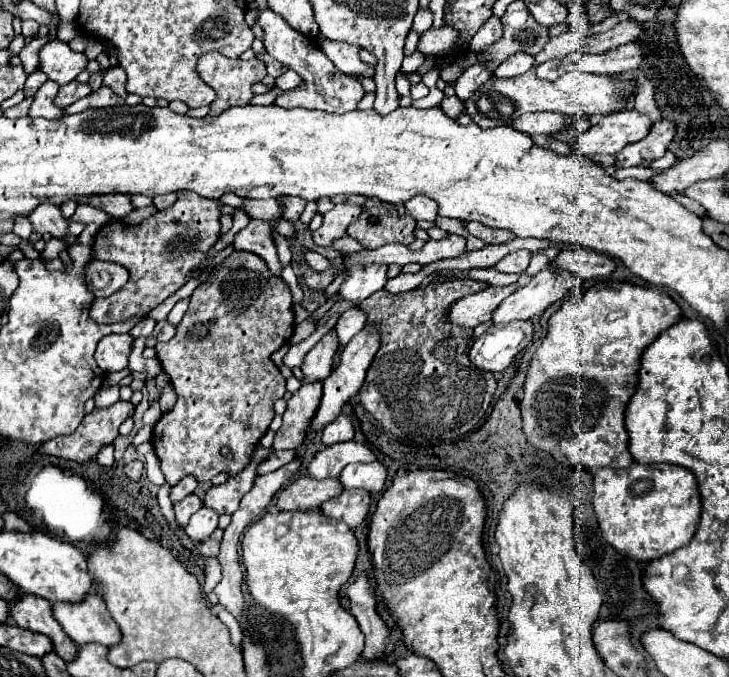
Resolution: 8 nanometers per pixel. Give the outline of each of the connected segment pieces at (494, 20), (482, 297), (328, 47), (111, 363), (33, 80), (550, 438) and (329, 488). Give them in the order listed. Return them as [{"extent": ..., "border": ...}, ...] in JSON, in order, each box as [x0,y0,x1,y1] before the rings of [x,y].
[{"extent":[470,15,502,51],"border":[[[492,15],[492,17],[478,29],[478,33],[472,37],[470,49],[472,49],[472,51],[480,51],[482,47],[488,47],[488,45],[496,43],[500,37],[502,37],[502,23],[500,23],[498,17]]]},{"extent":[450,285,518,329],"border":[[[508,285],[508,287],[488,287],[486,291],[478,291],[474,295],[468,295],[454,303],[450,307],[450,321],[462,327],[474,329],[480,323],[486,323],[492,319],[496,307],[514,291],[518,285]]]},{"extent":[318,39,374,77],"border":[[[322,39],[318,41],[318,47],[322,53],[334,63],[334,67],[342,73],[364,73],[366,77],[374,75],[374,67],[368,67],[366,63],[360,61],[360,47],[354,47],[350,43],[340,43],[340,41],[328,41]]]},{"extent":[94,335,132,373],"border":[[[108,335],[102,337],[94,359],[98,363],[98,367],[104,373],[112,373],[112,371],[122,371],[128,367],[128,355],[132,349],[132,337],[130,335]]]},{"extent":[24,71,48,97],"border":[[[36,71],[36,73],[28,75],[28,79],[26,79],[26,83],[24,83],[24,93],[26,93],[26,97],[34,97],[36,91],[38,91],[46,81],[48,81],[48,79],[46,79],[46,73],[42,73],[42,71]]]},{"extent":[520,283,682,469],"border":[[[612,283],[608,287],[604,285],[596,285],[590,287],[580,299],[568,299],[566,303],[562,303],[562,307],[550,317],[548,321],[548,335],[542,341],[542,345],[534,351],[530,365],[528,365],[528,373],[526,373],[526,385],[524,385],[524,399],[520,401],[520,411],[522,411],[522,429],[524,435],[528,439],[530,445],[534,445],[536,449],[548,451],[558,463],[564,465],[580,465],[586,469],[594,469],[594,467],[614,467],[614,469],[626,469],[630,465],[634,465],[634,459],[628,451],[628,431],[624,427],[624,411],[626,405],[630,403],[630,397],[636,391],[638,385],[638,371],[640,371],[640,357],[644,353],[644,349],[666,329],[670,329],[674,323],[678,323],[682,319],[682,309],[674,303],[674,299],[670,295],[666,295],[662,289],[658,287],[638,287],[632,283]]]},{"extent":[278,477,342,511],"border":[[[298,477],[288,487],[284,487],[278,495],[278,509],[280,511],[308,511],[320,509],[320,505],[342,491],[342,483],[334,477],[328,479],[312,479],[312,477]]]}]

